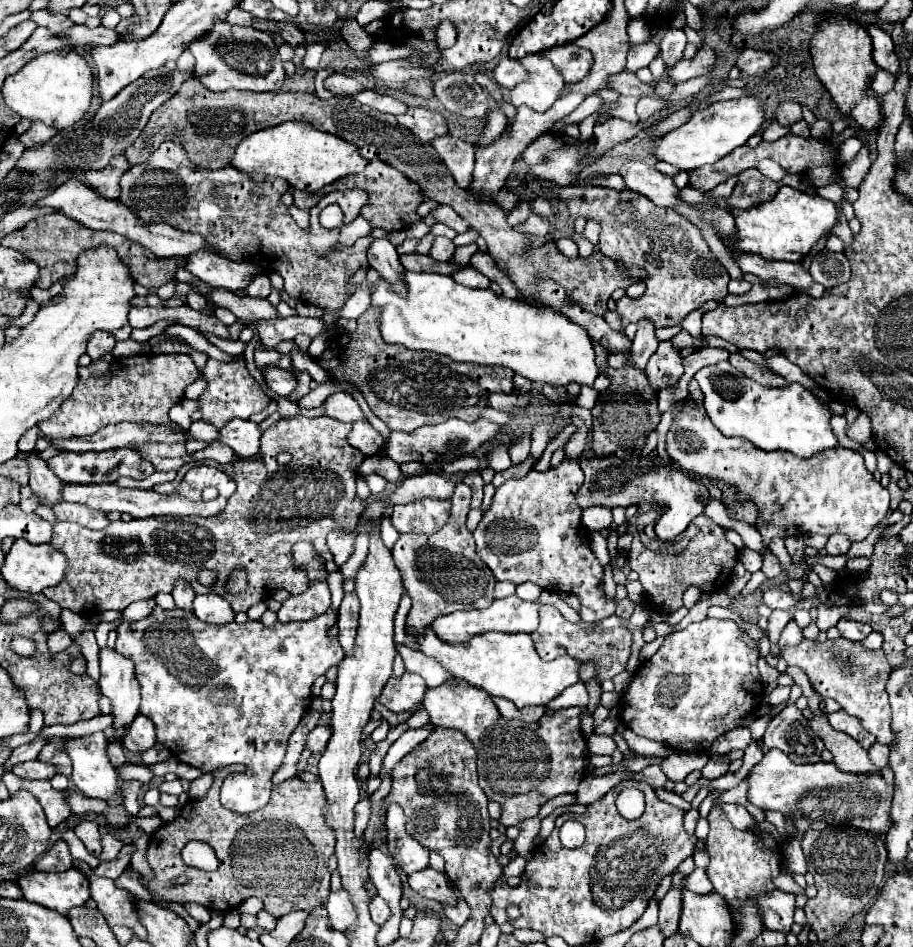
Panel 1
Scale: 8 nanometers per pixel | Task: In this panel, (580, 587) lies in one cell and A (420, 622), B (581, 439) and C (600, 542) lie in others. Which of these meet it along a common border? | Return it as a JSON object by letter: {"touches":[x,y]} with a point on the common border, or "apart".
{"A":{"touches":[482,558]},"B":{"touches":[572,459]},"C":{"touches":[593,552]}}

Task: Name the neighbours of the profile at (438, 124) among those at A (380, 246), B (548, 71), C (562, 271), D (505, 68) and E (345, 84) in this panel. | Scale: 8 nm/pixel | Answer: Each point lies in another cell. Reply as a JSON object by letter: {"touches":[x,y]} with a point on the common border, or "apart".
{"A":"apart","B":"apart","C":{"touches":[409,130]},"D":"apart","E":"apart"}

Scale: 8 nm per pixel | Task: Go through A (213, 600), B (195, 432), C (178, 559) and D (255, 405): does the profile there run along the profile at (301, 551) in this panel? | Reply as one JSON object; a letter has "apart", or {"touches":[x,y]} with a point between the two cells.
{"A":"apart","B":"apart","C":{"touches":[300,566]},"D":"apart"}

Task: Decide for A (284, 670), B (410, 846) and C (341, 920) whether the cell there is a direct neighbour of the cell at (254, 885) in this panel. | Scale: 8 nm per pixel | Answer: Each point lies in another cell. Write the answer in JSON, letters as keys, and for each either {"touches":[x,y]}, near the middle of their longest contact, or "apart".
{"A":{"touches":[222,783]},"B":"apart","C":{"touches":[327,897]}}

